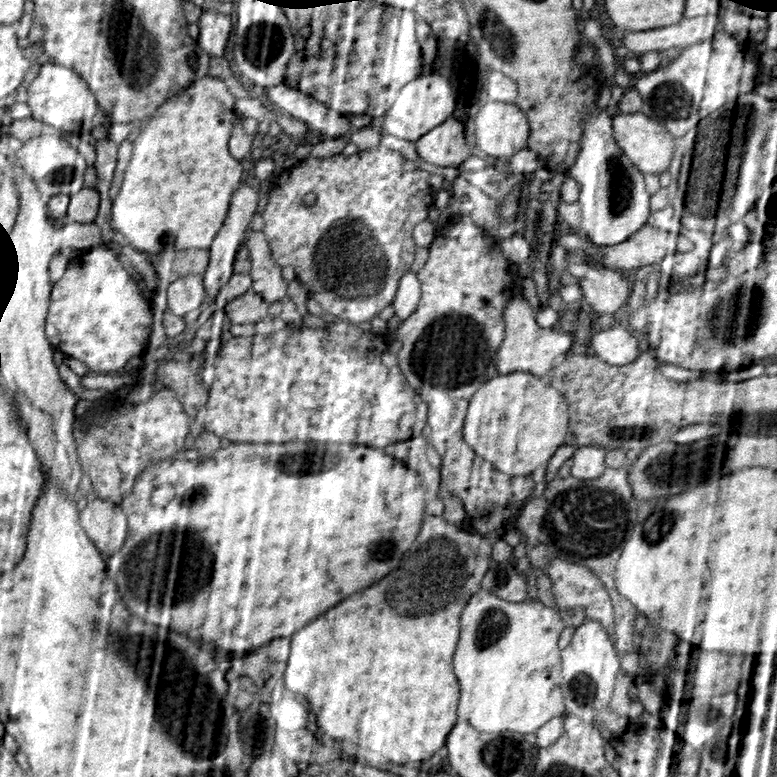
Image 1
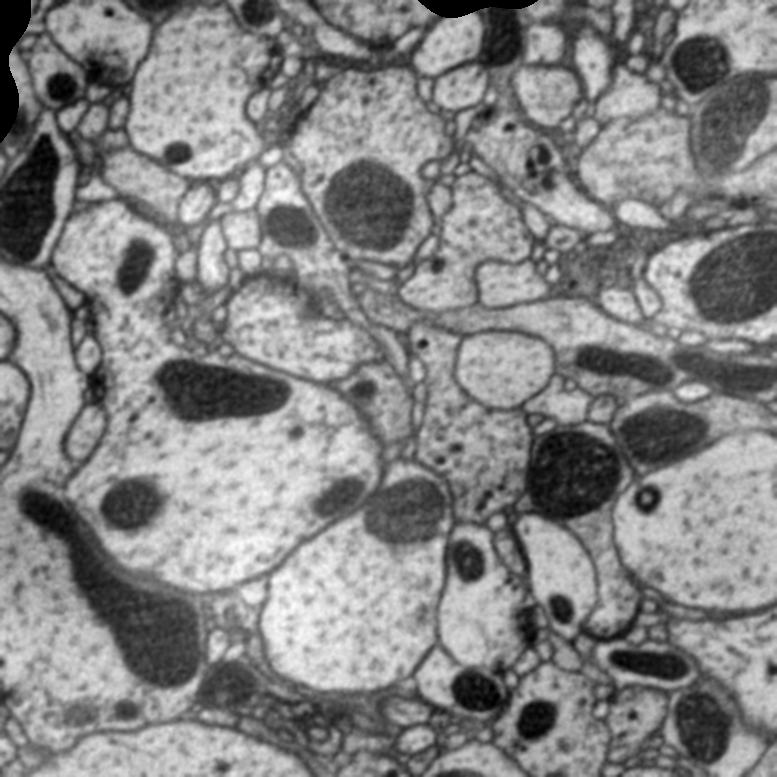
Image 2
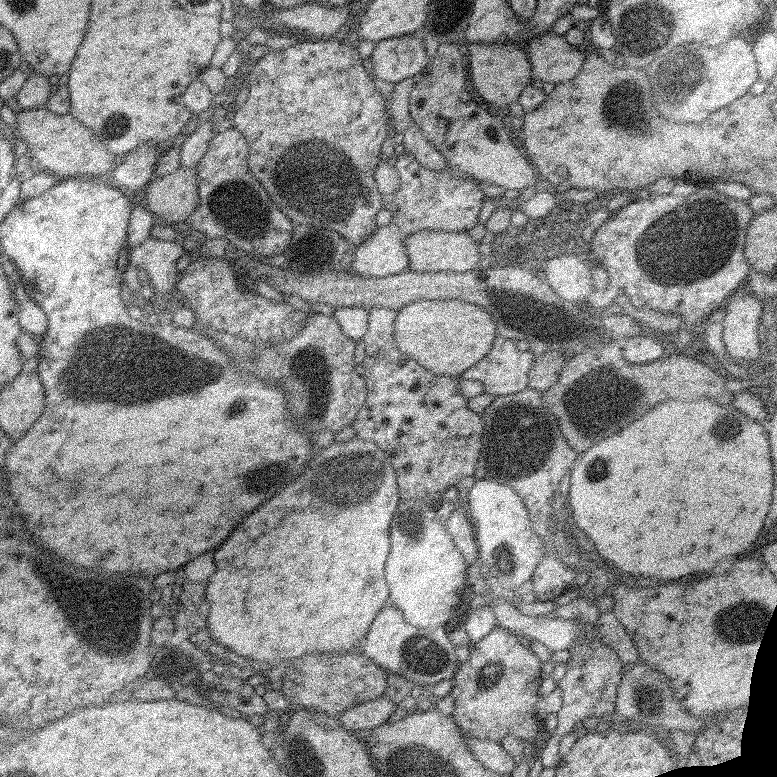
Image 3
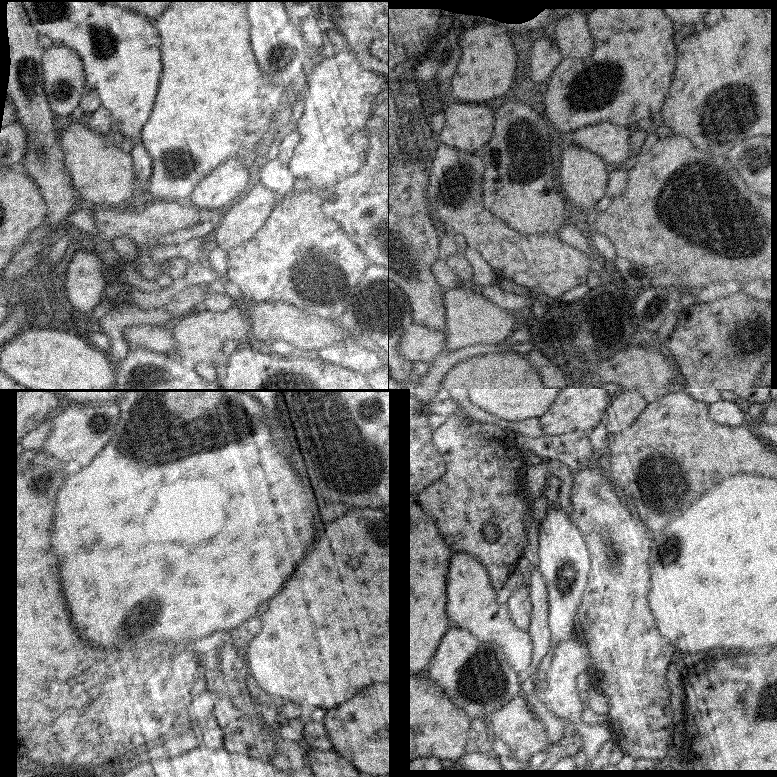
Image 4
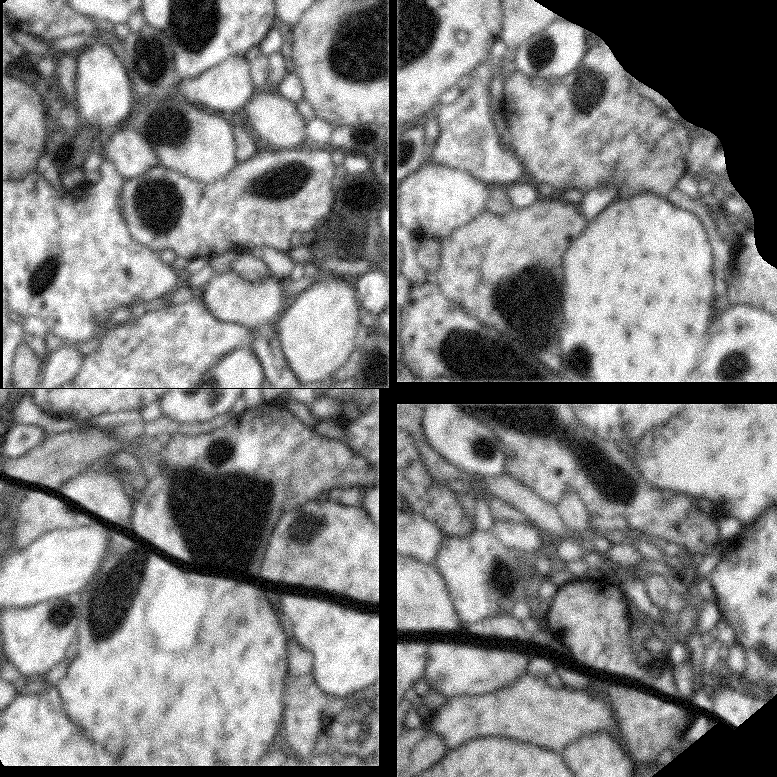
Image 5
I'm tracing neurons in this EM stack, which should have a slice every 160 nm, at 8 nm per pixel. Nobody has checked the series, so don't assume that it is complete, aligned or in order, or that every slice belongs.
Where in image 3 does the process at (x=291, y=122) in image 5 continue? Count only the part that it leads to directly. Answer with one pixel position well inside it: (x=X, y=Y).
(x=501, y=73)

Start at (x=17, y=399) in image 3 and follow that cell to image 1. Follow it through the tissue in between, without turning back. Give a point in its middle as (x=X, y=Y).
(x=107, y=524)

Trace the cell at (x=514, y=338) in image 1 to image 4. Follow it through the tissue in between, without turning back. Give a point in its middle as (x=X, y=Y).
(x=472, y=319)

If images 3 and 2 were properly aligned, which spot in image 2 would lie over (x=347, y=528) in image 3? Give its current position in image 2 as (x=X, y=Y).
(x=398, y=558)

